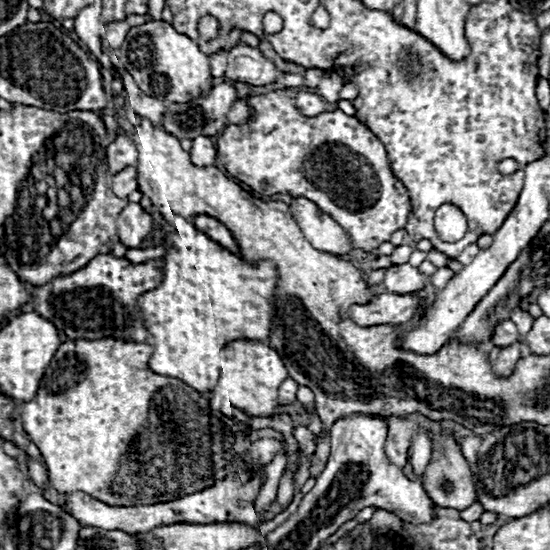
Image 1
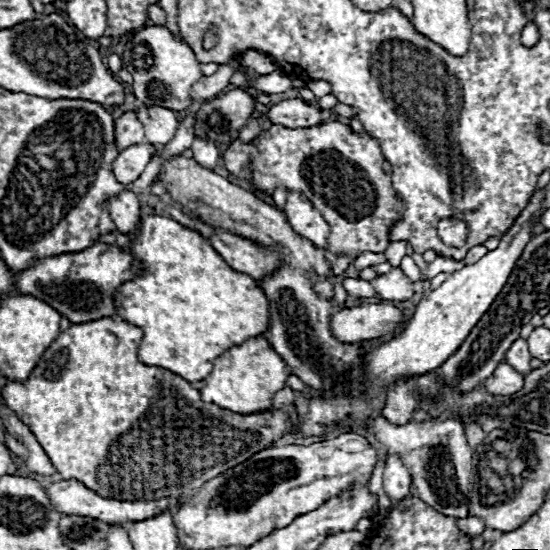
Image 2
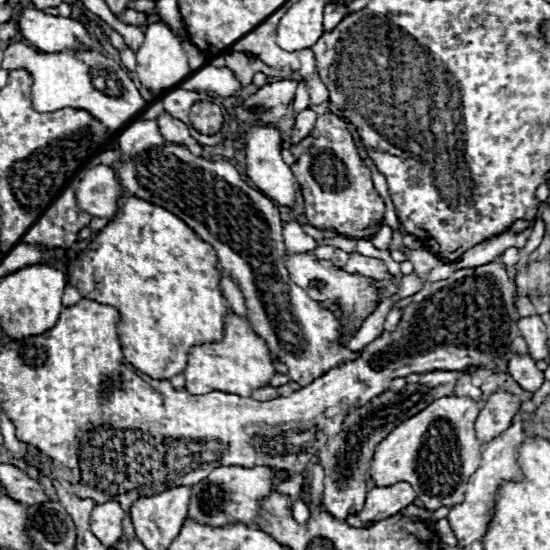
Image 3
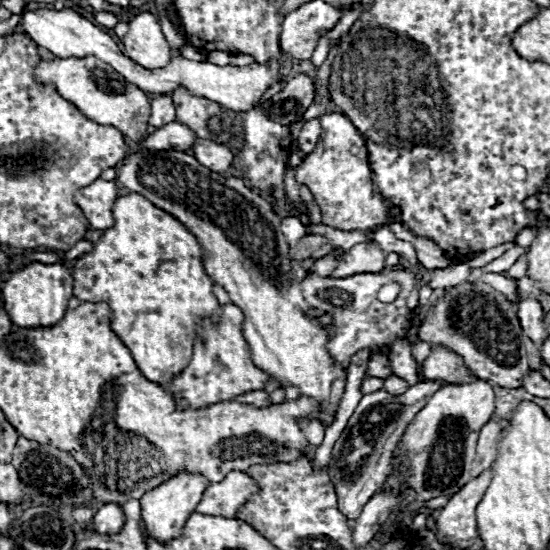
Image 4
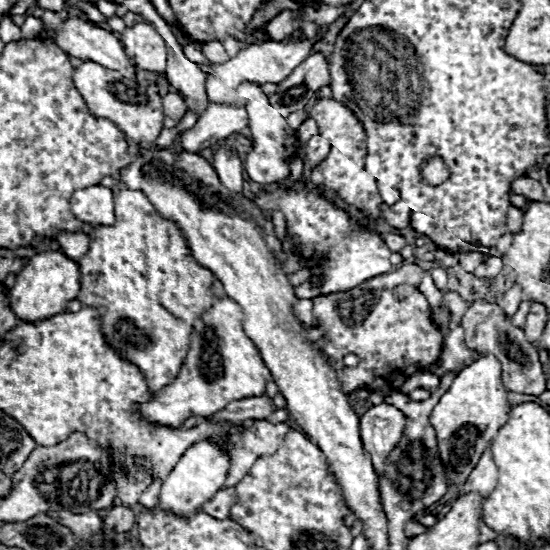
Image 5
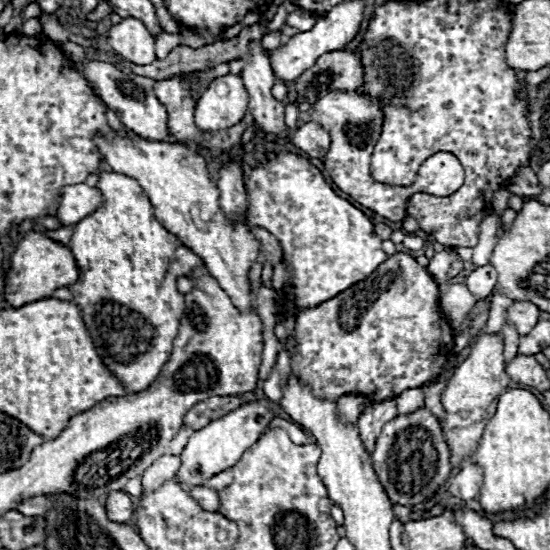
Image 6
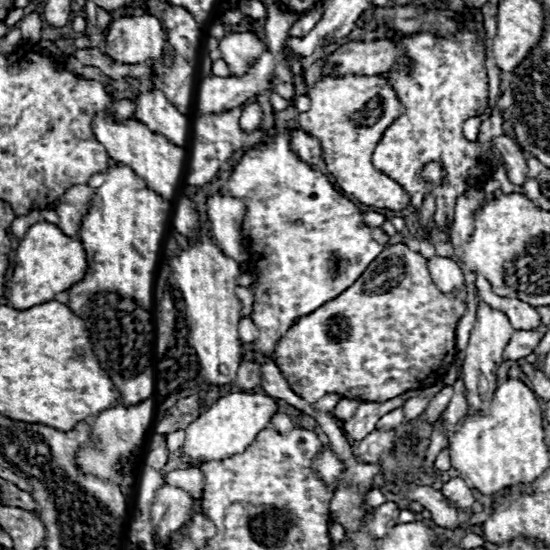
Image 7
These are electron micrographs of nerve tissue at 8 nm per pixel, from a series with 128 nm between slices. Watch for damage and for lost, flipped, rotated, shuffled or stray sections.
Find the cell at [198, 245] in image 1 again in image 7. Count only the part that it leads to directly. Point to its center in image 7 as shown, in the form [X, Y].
[142, 249]

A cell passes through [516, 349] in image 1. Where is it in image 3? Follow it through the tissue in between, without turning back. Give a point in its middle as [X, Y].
[498, 413]

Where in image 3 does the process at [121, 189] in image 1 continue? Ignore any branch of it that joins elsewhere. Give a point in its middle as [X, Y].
[137, 137]

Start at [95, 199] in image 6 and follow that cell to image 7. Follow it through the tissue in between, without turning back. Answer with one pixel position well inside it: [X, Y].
[74, 203]

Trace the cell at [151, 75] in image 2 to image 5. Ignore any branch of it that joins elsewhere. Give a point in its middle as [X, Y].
[145, 47]

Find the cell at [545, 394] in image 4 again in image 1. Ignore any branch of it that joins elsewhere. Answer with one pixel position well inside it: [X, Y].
[507, 334]

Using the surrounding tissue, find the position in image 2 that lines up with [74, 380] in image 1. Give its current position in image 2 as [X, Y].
[71, 371]

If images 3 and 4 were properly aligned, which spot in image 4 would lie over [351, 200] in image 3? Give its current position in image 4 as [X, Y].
[353, 202]

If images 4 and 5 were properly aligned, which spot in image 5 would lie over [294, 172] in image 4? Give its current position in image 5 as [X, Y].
[300, 177]

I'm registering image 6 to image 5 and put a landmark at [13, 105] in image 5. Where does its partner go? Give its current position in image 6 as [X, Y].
[7, 100]

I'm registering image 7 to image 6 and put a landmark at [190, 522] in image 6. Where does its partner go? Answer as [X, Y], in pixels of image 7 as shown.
[172, 519]

